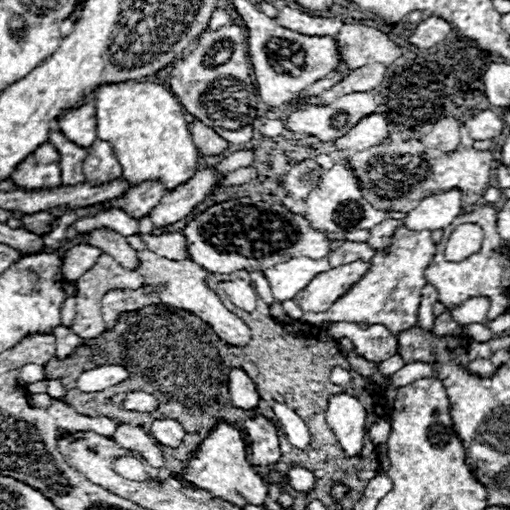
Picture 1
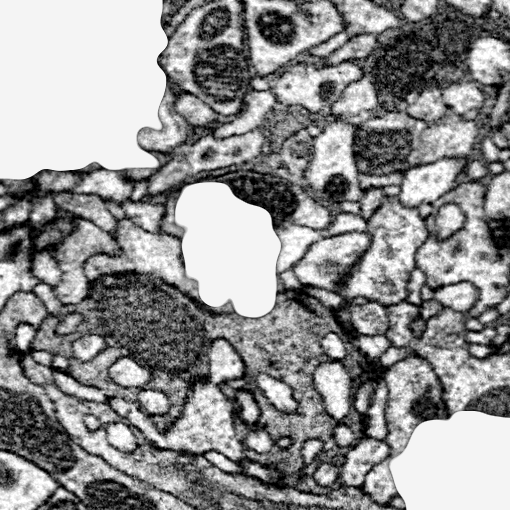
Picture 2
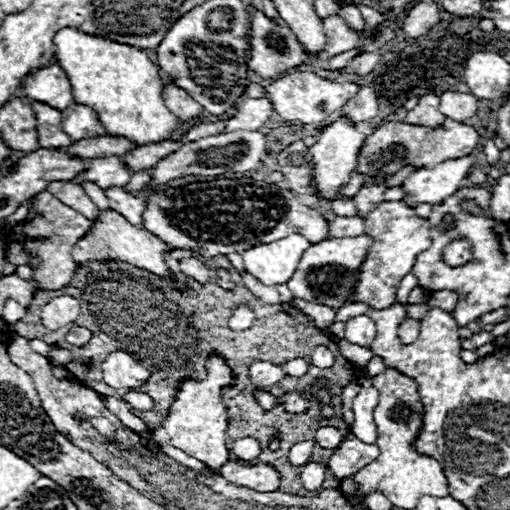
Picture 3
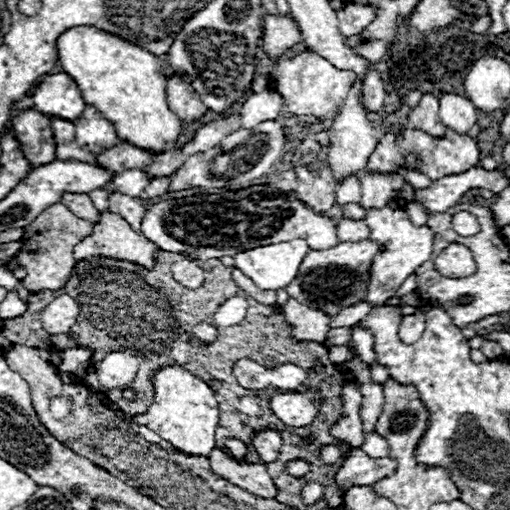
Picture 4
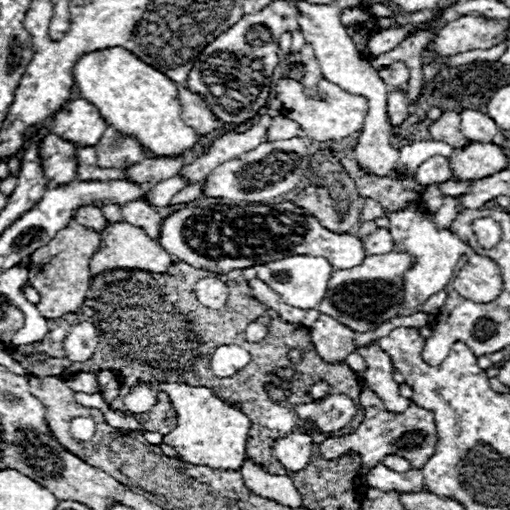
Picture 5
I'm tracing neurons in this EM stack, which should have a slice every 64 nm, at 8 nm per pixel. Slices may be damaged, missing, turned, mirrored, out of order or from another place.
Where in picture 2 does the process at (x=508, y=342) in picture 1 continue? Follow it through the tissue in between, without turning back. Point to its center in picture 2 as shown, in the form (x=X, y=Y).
(x=485, y=337)

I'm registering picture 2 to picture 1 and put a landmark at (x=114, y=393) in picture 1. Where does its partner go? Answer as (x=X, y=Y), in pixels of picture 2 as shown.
(x=105, y=365)

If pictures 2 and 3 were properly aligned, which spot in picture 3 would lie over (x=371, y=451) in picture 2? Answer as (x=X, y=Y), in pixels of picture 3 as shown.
(x=356, y=454)

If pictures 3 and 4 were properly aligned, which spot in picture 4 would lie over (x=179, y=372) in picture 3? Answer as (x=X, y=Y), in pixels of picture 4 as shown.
(x=167, y=363)

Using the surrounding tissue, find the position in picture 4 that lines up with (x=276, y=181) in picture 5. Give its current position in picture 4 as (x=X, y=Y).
(x=257, y=165)

